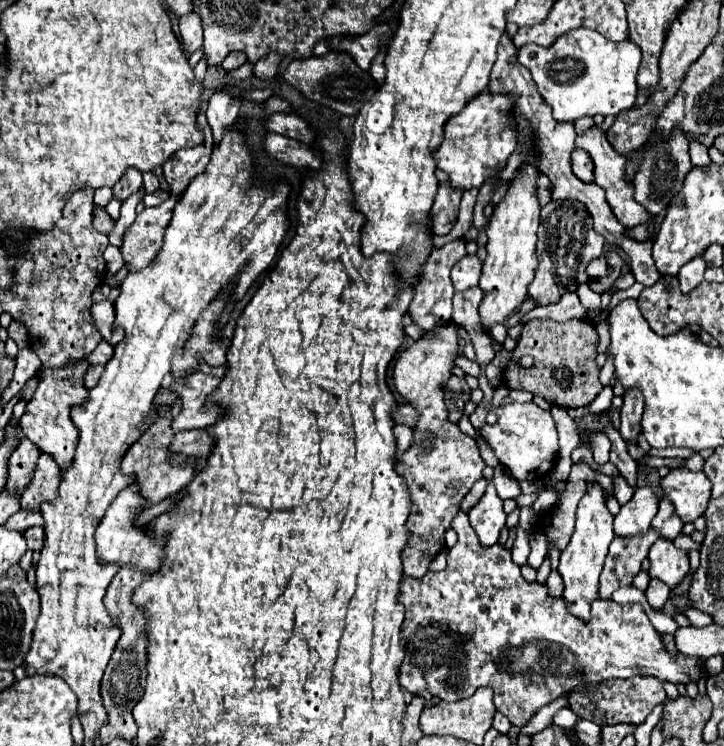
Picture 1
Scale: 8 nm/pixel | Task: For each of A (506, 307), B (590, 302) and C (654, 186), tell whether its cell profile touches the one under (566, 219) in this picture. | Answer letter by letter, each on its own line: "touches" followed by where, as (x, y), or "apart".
A: touches (535, 253)
B: touches (579, 284)
C: apart

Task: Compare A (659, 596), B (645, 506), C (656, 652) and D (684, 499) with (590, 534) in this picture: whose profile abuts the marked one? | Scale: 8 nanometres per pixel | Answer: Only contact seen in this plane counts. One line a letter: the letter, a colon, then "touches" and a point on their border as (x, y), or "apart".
A: apart
B: touches (612, 526)
C: touches (575, 615)
D: apart

